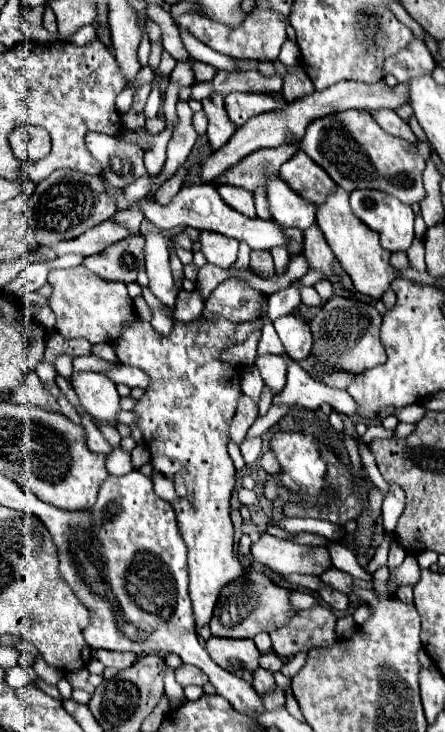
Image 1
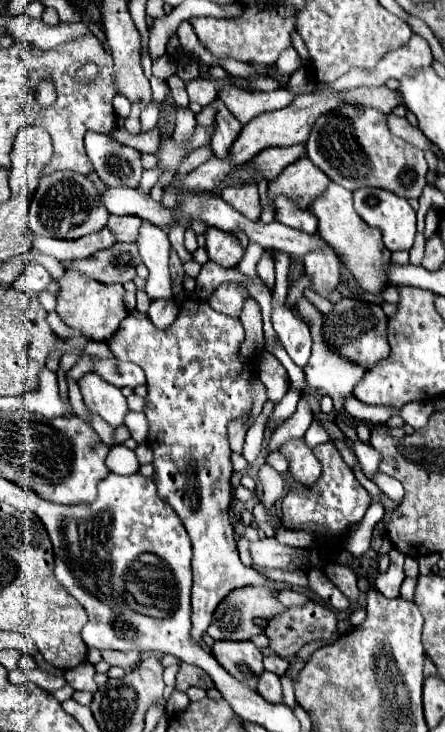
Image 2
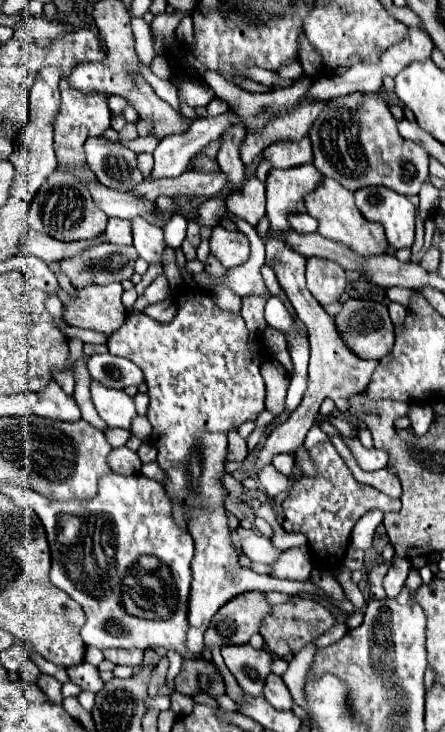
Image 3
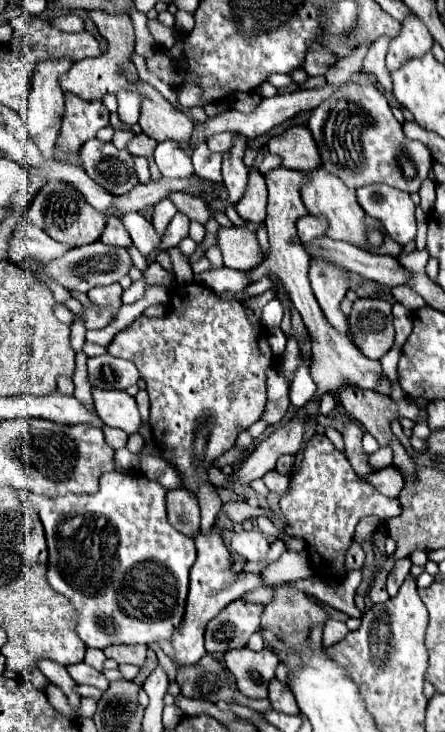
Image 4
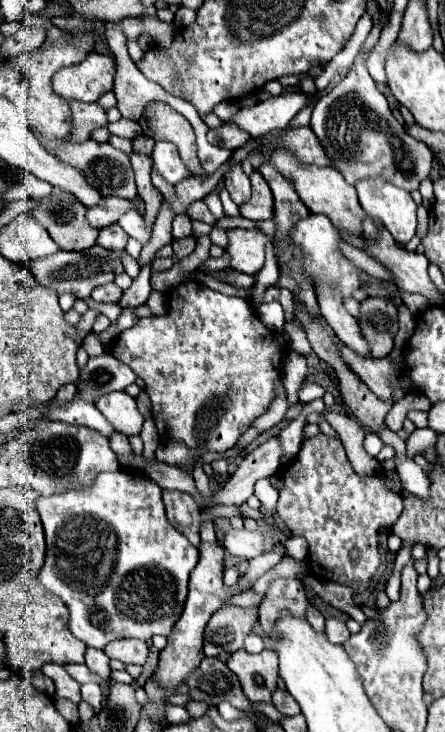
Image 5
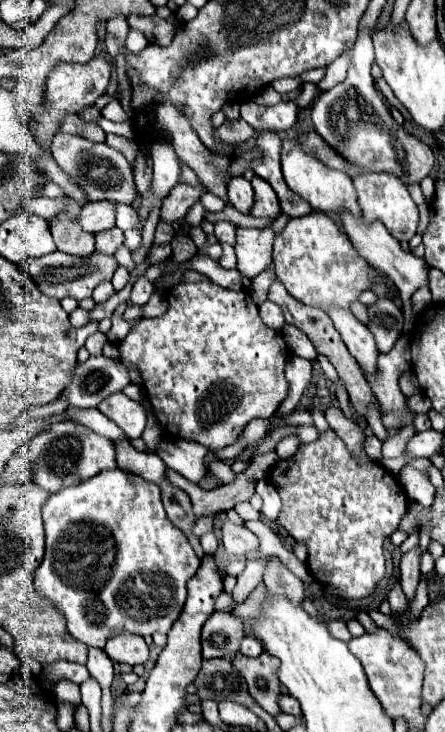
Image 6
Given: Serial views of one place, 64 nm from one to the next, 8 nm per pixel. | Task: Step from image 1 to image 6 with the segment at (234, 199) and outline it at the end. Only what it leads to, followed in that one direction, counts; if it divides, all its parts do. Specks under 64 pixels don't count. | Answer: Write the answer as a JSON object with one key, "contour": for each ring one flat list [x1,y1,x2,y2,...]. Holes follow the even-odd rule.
{"contour":[[258,176,252,178,252,188,256,194,256,204,252,210,252,216,256,218,278,218,280,216,280,200,272,186,266,180,260,180]]}

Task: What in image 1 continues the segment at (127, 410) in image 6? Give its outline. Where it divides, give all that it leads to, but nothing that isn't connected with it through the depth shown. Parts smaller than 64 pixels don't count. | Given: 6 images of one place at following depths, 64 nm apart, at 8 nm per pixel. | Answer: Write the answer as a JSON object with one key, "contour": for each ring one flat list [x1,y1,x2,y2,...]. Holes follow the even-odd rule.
{"contour":[[74,372,72,386,86,412,104,422,116,422,120,408,120,394,116,384,100,372]]}

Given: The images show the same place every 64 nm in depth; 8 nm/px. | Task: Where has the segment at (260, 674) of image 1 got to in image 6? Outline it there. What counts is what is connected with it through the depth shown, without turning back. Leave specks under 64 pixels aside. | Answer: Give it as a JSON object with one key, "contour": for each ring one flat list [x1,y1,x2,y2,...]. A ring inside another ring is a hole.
{"contour":[[280,696,278,704,280,704,282,712,294,714,294,716,302,716,302,710,300,710,300,704,298,704,296,698,292,698,292,696]]}

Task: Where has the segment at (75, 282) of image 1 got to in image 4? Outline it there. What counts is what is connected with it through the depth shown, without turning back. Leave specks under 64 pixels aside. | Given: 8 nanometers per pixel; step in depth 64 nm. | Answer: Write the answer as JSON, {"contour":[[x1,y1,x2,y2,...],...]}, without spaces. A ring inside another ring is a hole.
{"contour":[[120,284,92,288,92,292,88,292,88,298,92,300,94,308,90,308,92,310,92,316,90,318,92,320,86,320,86,328,98,330,98,328,108,326,112,322,112,318,116,316,118,308,122,306,120,296,122,296]]}

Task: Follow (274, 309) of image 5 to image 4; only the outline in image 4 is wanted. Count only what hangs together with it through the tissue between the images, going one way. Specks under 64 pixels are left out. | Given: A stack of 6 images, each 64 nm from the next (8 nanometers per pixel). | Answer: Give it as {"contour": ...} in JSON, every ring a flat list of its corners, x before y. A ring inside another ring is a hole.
{"contour":[[274,298,274,300,270,300,270,302,262,308,260,320,262,320,262,324,264,324,266,328,278,328,280,322,282,322,282,314,284,314,282,304,280,304,278,298]]}

